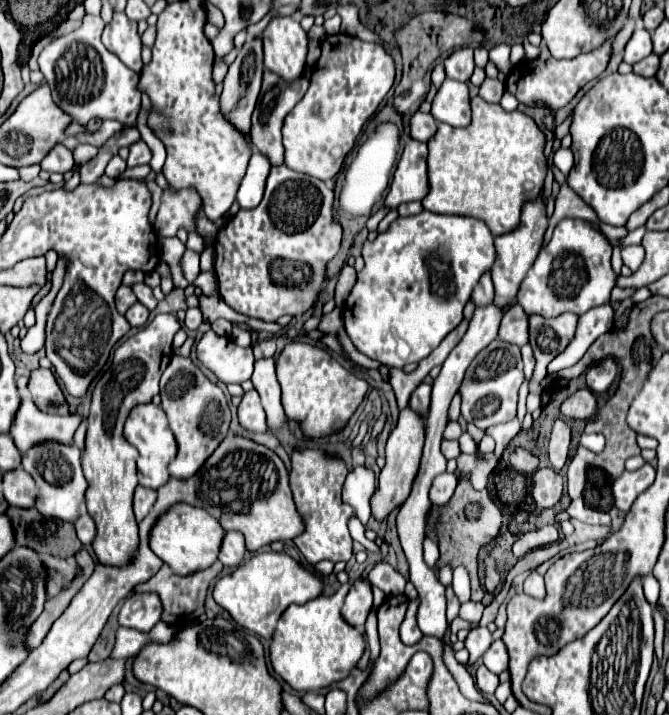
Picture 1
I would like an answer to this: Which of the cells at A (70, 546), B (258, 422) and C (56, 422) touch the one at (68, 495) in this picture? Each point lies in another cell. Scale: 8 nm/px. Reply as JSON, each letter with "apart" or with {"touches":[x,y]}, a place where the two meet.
{"A":{"touches":[51,517]},"B":"apart","C":{"touches":[43,441]}}

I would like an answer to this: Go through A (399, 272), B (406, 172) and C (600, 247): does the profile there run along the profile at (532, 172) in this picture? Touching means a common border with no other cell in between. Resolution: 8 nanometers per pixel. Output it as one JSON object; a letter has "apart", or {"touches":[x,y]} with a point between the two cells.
{"A":{"touches":[462,215]},"B":{"touches":[427,172]},"C":"apart"}

